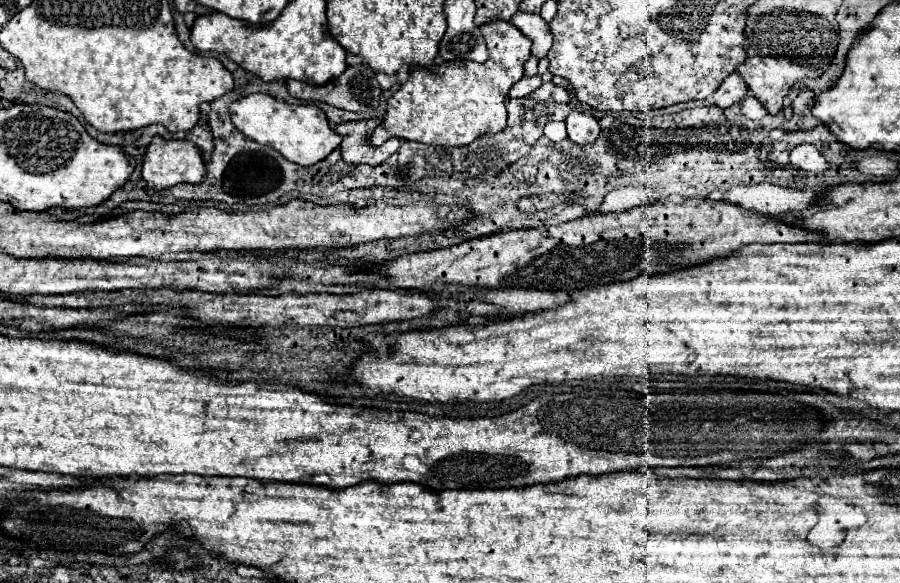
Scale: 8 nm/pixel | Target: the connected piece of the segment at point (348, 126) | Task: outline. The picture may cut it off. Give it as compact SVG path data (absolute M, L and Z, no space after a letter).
M374 118L374 120L360 120L360 122L342 122L336 126L336 132L342 136L340 152L344 162L378 166L400 148L398 138L390 138L382 146L370 144L370 136L378 124L380 120Z

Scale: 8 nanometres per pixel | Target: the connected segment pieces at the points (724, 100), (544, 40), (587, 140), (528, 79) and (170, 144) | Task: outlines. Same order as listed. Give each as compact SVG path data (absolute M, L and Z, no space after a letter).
M718 88L714 94L714 102L720 108L728 108L736 102L740 102L748 94L748 88Z
M516 12L516 16L512 16L510 20L526 38L532 40L532 54L536 58L544 58L546 52L552 46L552 32L550 26L544 22L544 18L540 14L532 14L532 12Z
M572 110L566 118L566 128L568 128L568 138L576 144L592 144L600 134L598 120L590 112Z
M536 74L536 76L524 76L520 82L516 82L510 90L510 98L524 98L528 96L530 92L534 92L538 86L542 84L542 76Z
M154 136L142 158L142 178L146 180L148 194L154 194L162 188L170 188L180 182L198 184L204 178L202 152L188 140L164 140L162 136Z

